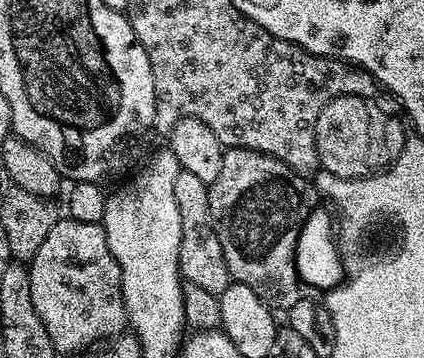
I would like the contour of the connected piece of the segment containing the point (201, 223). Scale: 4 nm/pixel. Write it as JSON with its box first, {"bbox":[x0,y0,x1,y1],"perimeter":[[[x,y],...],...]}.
{"bbox":[174,170,232,295],"perimeter":[[[180,170],[174,176],[174,200],[178,204],[178,217],[182,220],[182,240],[178,248],[180,276],[184,282],[198,284],[205,292],[219,295],[232,281],[226,268],[226,256],[222,244],[212,227],[210,220],[210,200],[208,199],[209,183],[198,180],[191,172]]]}

